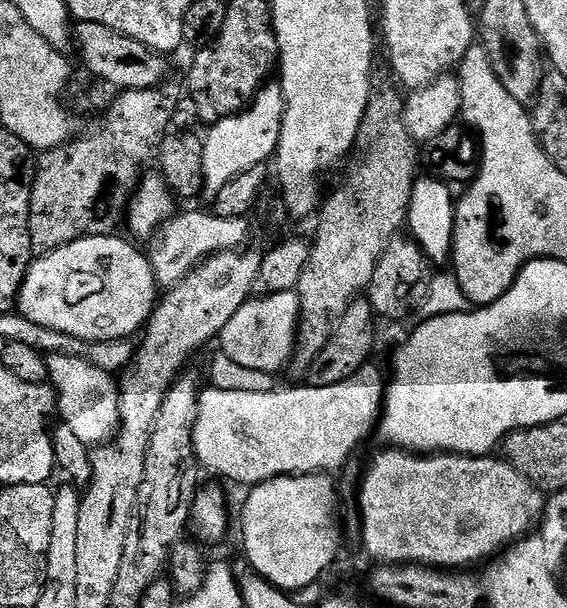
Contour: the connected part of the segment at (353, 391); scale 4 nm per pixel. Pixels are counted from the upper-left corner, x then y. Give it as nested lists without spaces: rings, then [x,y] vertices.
[[[366,365],[354,378],[339,381],[339,385],[300,386],[278,386],[263,393],[243,393],[206,386],[198,394],[197,416],[193,422],[193,444],[198,464],[213,475],[222,475],[233,483],[248,485],[266,483],[280,475],[316,475],[339,470],[352,457],[353,450],[372,431],[374,434],[383,406],[386,380],[381,380],[373,365]]]

